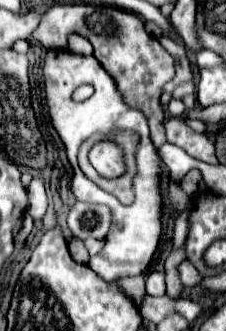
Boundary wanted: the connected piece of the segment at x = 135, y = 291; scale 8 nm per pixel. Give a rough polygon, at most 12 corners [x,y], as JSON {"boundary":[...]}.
{"boundary":[[144,276],[114,280],[124,296],[142,310],[146,290]]}

